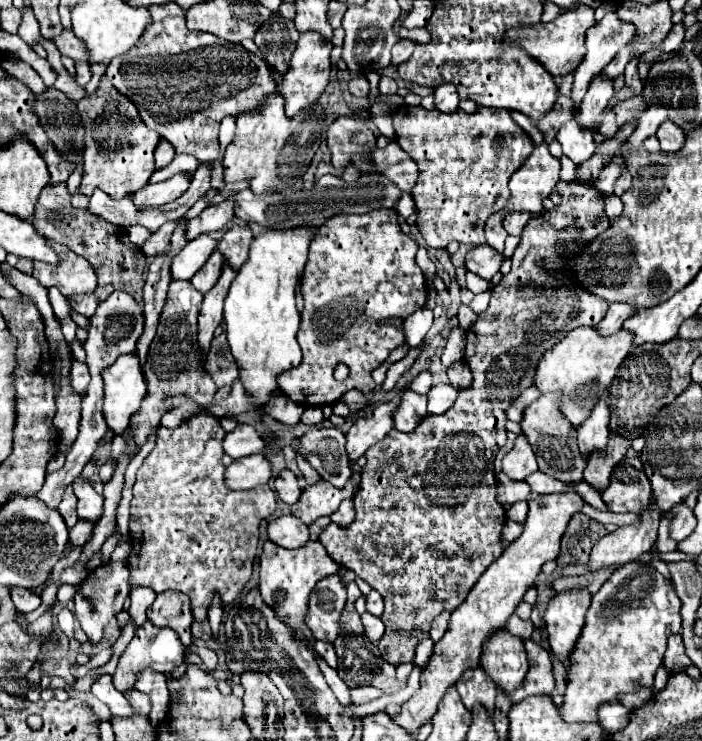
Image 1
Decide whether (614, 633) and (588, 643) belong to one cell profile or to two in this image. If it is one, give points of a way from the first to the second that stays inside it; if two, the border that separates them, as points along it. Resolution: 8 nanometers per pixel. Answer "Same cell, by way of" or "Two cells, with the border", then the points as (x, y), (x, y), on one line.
Same cell, by way of (601, 643)

